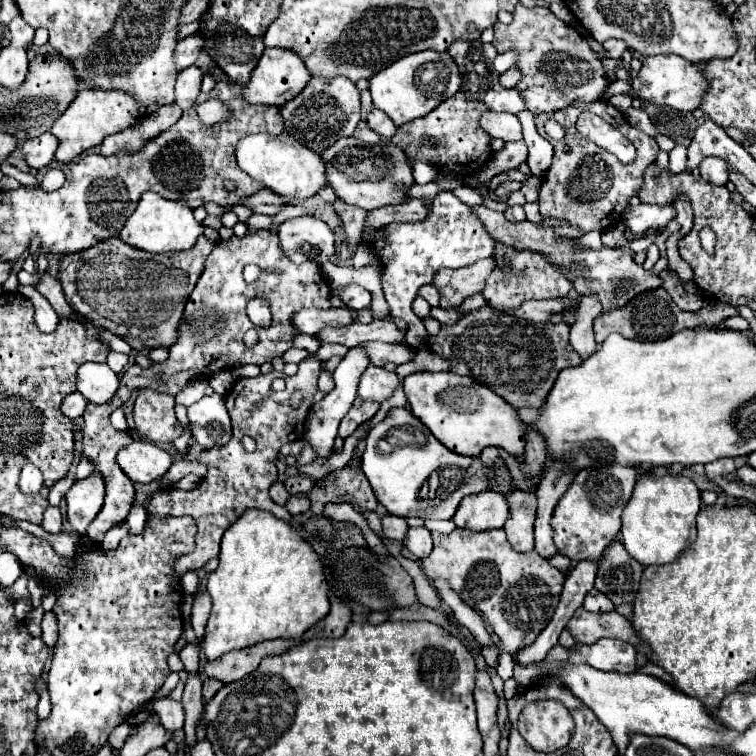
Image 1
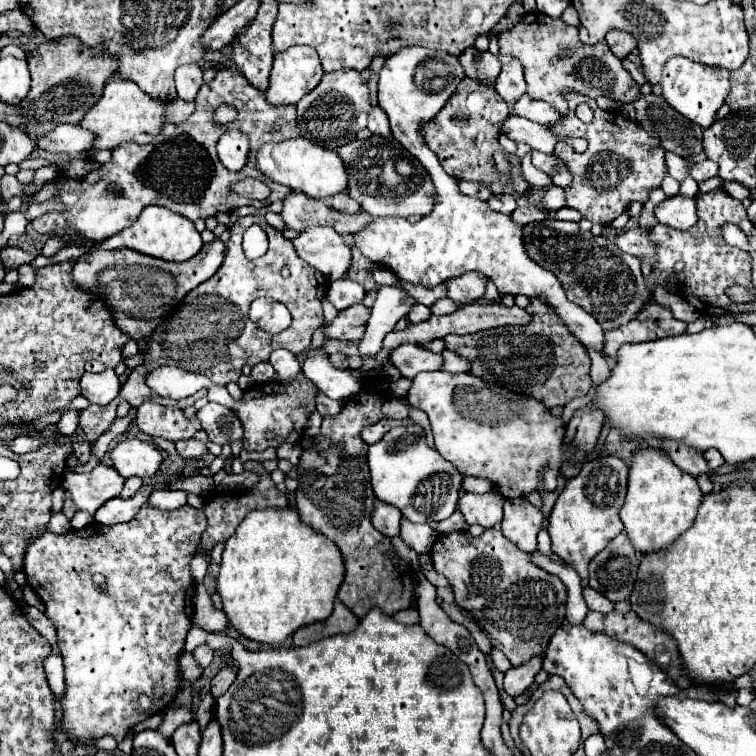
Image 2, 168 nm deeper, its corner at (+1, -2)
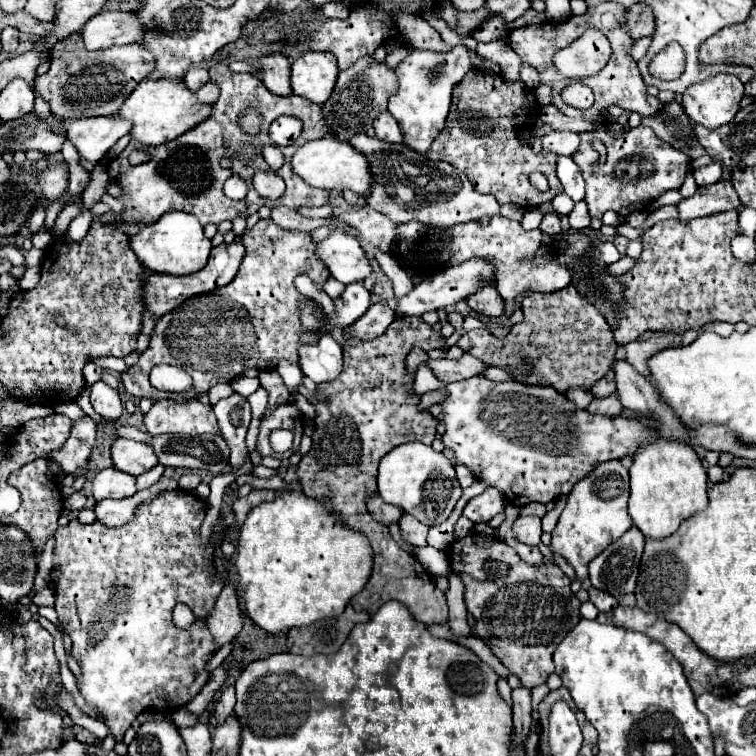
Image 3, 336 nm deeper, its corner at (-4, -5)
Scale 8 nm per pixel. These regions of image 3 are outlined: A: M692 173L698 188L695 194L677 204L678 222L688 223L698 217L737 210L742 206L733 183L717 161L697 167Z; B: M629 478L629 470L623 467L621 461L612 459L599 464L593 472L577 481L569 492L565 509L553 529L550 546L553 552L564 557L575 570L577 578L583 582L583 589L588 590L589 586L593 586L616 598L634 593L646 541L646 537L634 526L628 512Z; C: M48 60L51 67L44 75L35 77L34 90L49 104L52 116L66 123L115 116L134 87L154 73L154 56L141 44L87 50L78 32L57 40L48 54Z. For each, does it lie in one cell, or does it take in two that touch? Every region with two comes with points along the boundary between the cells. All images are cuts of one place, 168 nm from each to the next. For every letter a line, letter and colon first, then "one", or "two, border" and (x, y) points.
A: two, border (725, 176), (708, 185), (698, 187)
B: two, border (633, 526), (620, 537), (613, 540), (587, 565), (587, 578), (591, 585)
C: one

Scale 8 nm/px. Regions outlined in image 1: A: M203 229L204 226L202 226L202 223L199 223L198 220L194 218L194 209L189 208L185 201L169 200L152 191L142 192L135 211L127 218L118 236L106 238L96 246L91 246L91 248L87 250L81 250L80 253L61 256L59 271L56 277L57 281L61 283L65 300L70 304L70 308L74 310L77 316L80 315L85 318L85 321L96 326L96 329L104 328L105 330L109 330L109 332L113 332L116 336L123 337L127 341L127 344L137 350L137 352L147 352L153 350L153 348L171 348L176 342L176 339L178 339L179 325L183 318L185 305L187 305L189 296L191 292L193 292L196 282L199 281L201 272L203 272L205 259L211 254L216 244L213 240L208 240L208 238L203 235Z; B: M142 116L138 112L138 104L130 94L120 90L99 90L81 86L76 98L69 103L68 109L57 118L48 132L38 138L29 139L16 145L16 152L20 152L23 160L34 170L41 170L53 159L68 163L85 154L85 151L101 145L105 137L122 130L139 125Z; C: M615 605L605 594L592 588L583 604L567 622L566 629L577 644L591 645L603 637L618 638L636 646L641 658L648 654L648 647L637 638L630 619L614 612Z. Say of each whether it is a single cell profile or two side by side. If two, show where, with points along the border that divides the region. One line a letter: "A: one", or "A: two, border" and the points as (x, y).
A: two, border (202, 235), (187, 249), (163, 253), (134, 247), (117, 237)
B: two, border (48, 132), (58, 141), (53, 154), (54, 158)
C: two, border (581, 605), (593, 612), (613, 612)

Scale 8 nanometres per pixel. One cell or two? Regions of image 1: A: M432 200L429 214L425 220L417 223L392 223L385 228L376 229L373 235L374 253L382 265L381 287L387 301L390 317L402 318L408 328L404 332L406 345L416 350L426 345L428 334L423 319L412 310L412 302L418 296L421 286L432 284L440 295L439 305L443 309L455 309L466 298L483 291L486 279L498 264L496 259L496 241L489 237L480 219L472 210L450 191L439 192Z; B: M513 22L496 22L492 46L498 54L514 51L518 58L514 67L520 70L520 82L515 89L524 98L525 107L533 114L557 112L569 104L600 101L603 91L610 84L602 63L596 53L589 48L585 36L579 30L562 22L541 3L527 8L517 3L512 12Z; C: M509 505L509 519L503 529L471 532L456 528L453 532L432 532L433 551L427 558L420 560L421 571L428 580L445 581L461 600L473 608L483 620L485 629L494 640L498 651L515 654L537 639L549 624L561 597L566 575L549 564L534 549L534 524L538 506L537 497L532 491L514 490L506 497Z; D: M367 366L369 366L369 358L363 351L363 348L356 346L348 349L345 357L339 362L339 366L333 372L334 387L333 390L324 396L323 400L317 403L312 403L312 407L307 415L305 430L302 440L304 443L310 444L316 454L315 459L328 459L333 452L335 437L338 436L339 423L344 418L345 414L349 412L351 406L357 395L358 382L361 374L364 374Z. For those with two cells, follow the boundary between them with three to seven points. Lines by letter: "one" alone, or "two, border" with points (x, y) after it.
A: two, border (494, 256), (478, 258), (460, 268), (440, 268), (433, 275), (432, 283)
B: one
C: two, border (501, 529), (505, 532), (508, 543), (517, 551), (524, 552), (534, 549)
D: one

